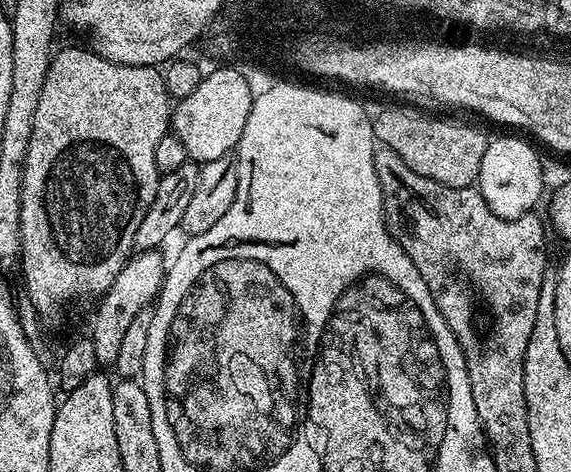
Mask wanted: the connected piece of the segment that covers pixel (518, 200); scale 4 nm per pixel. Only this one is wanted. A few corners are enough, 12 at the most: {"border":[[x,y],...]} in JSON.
{"border":[[488,140],[477,182],[501,219],[532,212],[543,165],[530,140]]}

